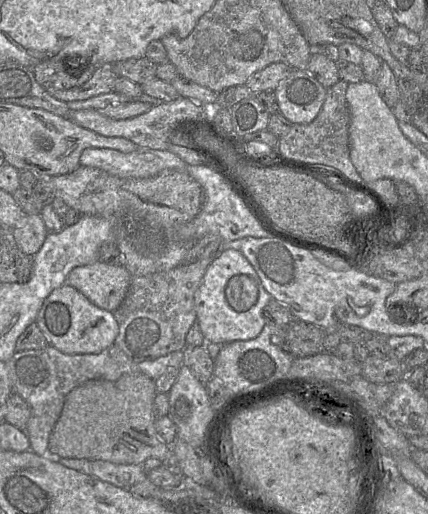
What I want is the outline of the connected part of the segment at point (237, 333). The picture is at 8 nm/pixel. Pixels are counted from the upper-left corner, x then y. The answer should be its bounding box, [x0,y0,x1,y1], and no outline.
[194,251,271,345]

